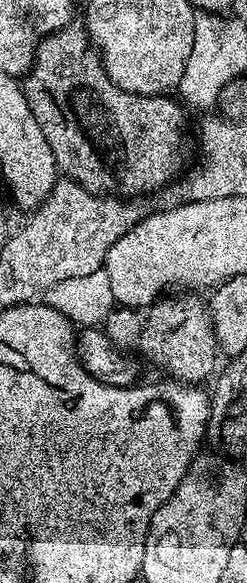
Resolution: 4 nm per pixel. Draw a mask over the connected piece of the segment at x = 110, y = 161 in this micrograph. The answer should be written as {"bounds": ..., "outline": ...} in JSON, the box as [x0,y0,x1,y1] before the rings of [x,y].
{"bounds":[22,23,185,199],"outline":[[[69,23],[40,40],[22,88],[34,119],[38,119],[38,127],[42,127],[42,135],[46,135],[46,143],[50,143],[57,170],[67,180],[77,181],[86,191],[136,199],[141,196],[139,193],[152,193],[164,184],[167,186],[185,168],[185,106],[179,100],[171,101],[173,98],[168,95],[147,97],[119,89],[106,75],[99,53],[79,24]]]}

